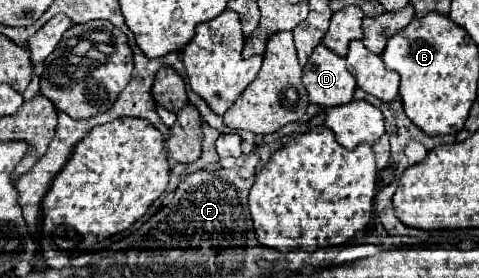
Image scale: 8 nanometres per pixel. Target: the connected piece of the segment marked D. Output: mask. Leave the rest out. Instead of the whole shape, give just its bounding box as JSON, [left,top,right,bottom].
[302,45,356,107]

